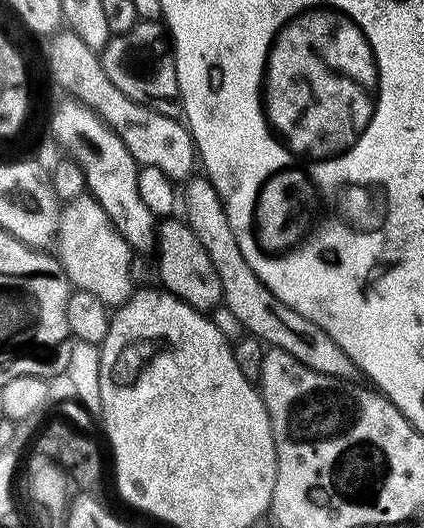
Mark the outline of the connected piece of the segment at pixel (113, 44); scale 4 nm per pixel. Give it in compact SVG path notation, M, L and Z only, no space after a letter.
M138 20L135 28L112 35L109 43L99 51L99 57L103 72L107 72L107 80L111 80L111 84L115 84L123 96L172 118L182 113L173 44L161 22Z

